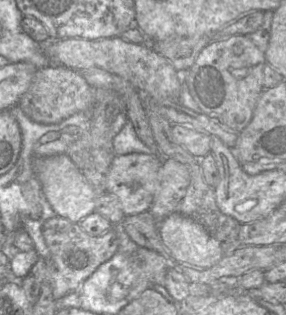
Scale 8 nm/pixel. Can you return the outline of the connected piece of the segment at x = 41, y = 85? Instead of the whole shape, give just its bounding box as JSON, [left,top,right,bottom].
[16,66,96,124]

